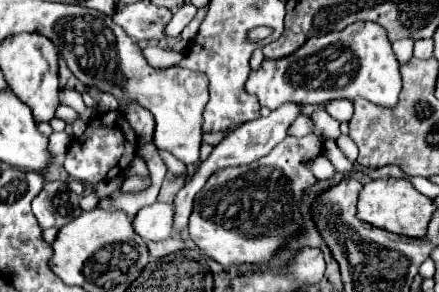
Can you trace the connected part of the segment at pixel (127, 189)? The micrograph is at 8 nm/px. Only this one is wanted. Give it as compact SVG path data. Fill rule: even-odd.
M132 175L132 177L126 177L126 181L124 181L124 187L122 187L122 193L140 193L140 191L148 189L150 185L152 185L150 177Z

